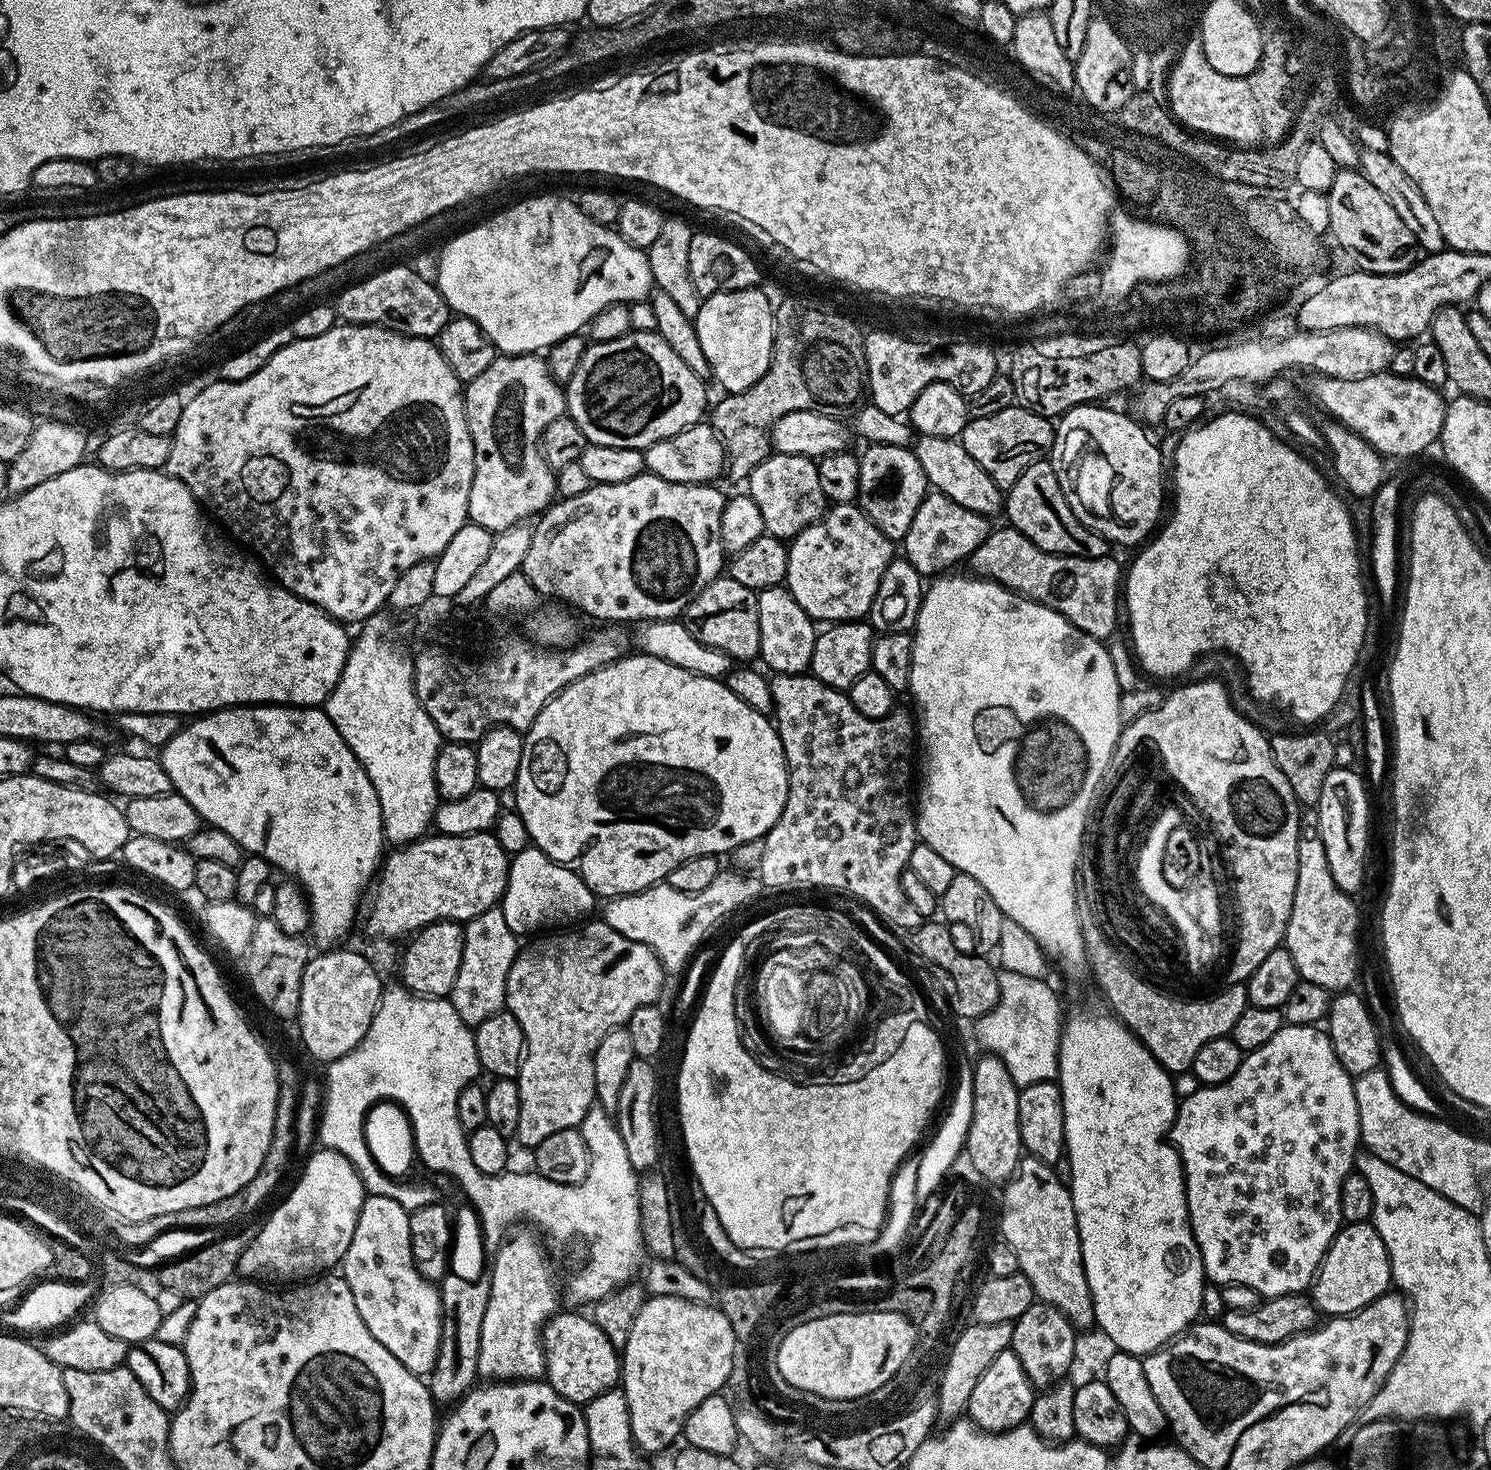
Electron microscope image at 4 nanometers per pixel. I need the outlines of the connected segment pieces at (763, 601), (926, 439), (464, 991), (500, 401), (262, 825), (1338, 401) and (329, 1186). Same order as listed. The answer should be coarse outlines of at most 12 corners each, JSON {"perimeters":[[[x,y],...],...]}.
{"perimeters":[[[787,587],[758,602],[759,659],[769,673],[812,666],[817,625]],[[920,436],[914,451],[929,485],[989,518],[1000,488],[959,439]],[[501,907],[465,923],[448,999],[469,1027],[505,1007],[519,949]],[[500,354],[463,394],[469,521],[493,534],[556,496],[540,439],[565,415],[543,355]],[[320,706],[185,723],[158,759],[205,825],[304,889],[336,946],[386,848]],[[1385,370],[1322,376],[1329,417],[1385,458],[1440,439],[1446,400]],[[325,1147],[240,1259],[292,1286],[343,1261],[366,1189]]]}

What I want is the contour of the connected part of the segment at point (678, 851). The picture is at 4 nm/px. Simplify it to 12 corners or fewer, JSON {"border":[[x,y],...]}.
{"border":[[629,654],[524,736],[528,839],[597,897],[763,838],[788,763]]}

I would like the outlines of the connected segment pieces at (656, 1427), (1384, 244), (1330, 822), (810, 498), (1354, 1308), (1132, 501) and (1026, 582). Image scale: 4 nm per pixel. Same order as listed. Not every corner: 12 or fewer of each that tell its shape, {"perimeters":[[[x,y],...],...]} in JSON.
{"perimeters":[[[649,1295],[620,1379],[641,1453],[736,1368],[730,1318]],[[1356,168],[1337,171],[1328,232],[1357,269],[1398,274],[1414,234]],[[1355,767],[1326,774],[1315,805],[1330,874],[1364,884],[1368,792]],[[776,452],[747,495],[764,531],[788,542],[826,511],[818,463]],[[1368,1222],[1345,1223],[1310,1295],[1350,1316],[1391,1284],[1388,1251]],[[1096,402],[1050,453],[1070,510],[1109,545],[1161,523],[1164,460]],[[1011,526],[968,557],[993,580],[1108,642],[1122,616],[1112,558],[1050,554]]]}

